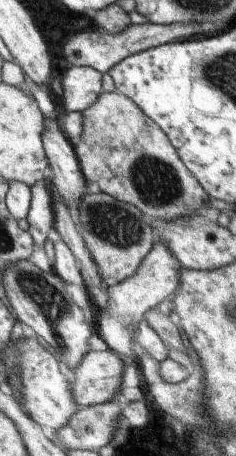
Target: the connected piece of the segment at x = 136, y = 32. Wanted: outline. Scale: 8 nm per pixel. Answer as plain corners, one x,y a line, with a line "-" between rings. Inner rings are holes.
195,21
188,22
187,24
181,24
180,22
171,24
130,24
119,34
109,34
94,28
90,29
90,31
84,31
84,33
76,33
64,45
64,57
72,66
88,66
102,74
106,73
113,65
116,65
116,62
133,53
148,48
155,48
168,42
186,39
190,35
202,32
203,28

